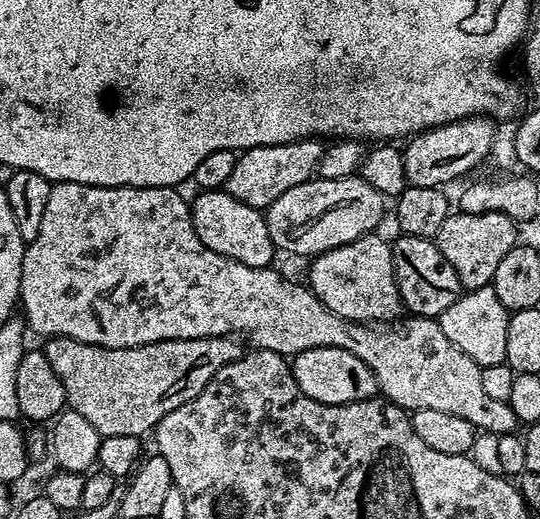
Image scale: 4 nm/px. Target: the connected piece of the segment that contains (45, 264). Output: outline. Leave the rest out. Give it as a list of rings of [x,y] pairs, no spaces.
[[[60,181],[51,184],[48,203],[44,207],[44,220],[40,223],[40,231],[36,239],[28,242],[22,260],[22,274],[20,275],[20,309],[24,314],[24,320],[31,330],[34,329],[42,336],[42,339],[52,337],[71,337],[80,343],[89,345],[102,345],[105,349],[116,347],[132,347],[139,349],[142,345],[156,343],[157,341],[171,341],[172,339],[200,339],[201,337],[228,337],[231,335],[242,335],[247,333],[250,336],[250,345],[256,349],[267,349],[276,351],[283,357],[293,358],[295,353],[308,351],[312,347],[340,347],[344,351],[352,351],[356,359],[364,359],[376,375],[381,396],[387,401],[394,402],[401,409],[413,411],[428,407],[435,411],[452,411],[452,415],[460,415],[460,419],[468,419],[475,430],[488,433],[504,434],[513,433],[519,428],[520,422],[512,411],[512,407],[505,401],[497,401],[484,392],[484,382],[481,381],[482,366],[468,359],[444,331],[440,331],[437,320],[433,317],[415,317],[413,315],[403,316],[393,323],[367,323],[364,321],[349,321],[324,307],[324,303],[305,284],[297,285],[286,277],[281,277],[274,270],[274,267],[261,269],[260,267],[247,267],[244,263],[236,263],[236,259],[228,259],[224,255],[216,255],[204,243],[200,243],[200,235],[196,235],[196,227],[192,223],[190,214],[191,206],[188,201],[178,194],[177,188],[171,187],[144,187],[137,189],[131,185],[120,185],[118,187],[100,187],[99,185],[81,185],[80,183],[68,183]]]

